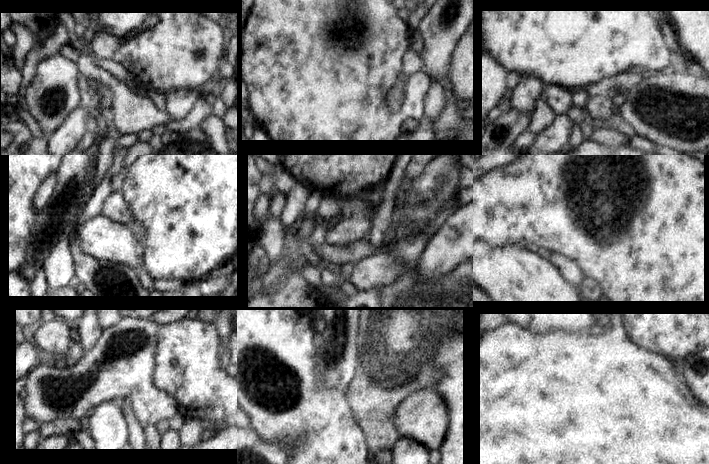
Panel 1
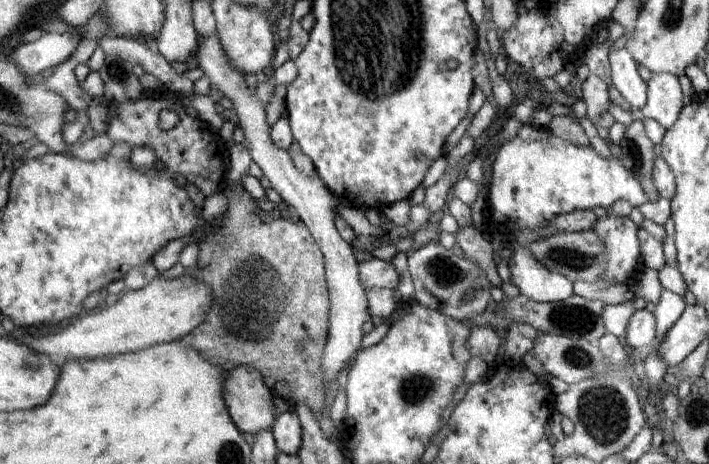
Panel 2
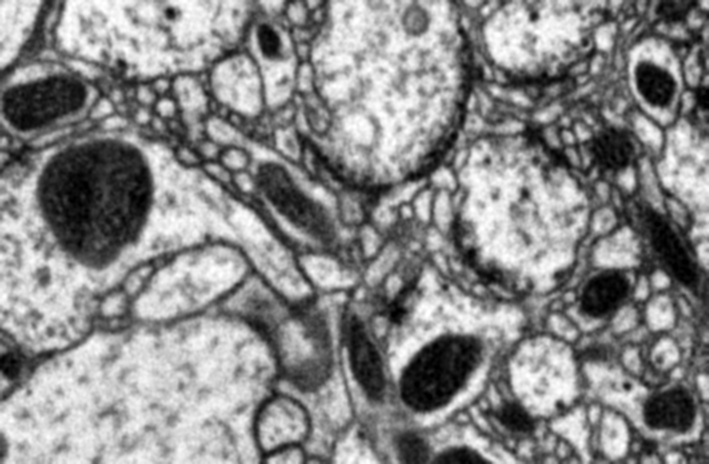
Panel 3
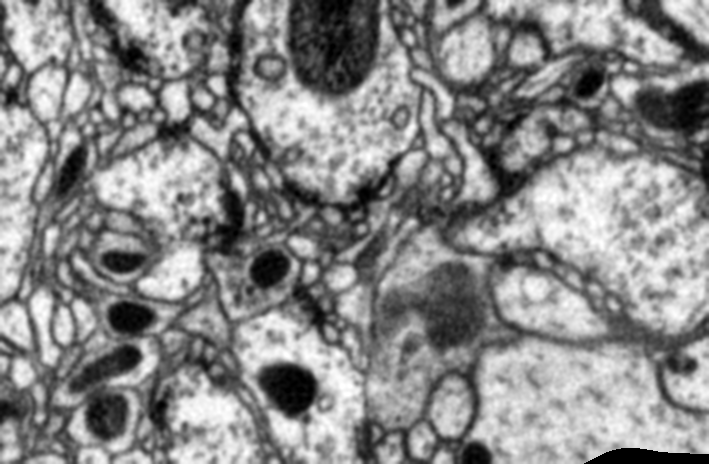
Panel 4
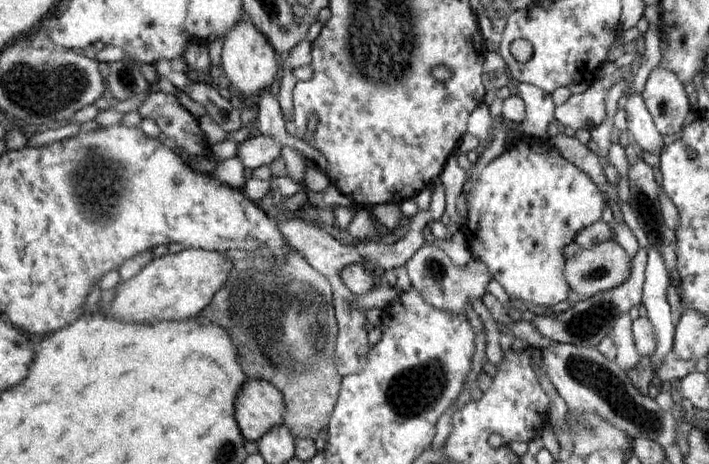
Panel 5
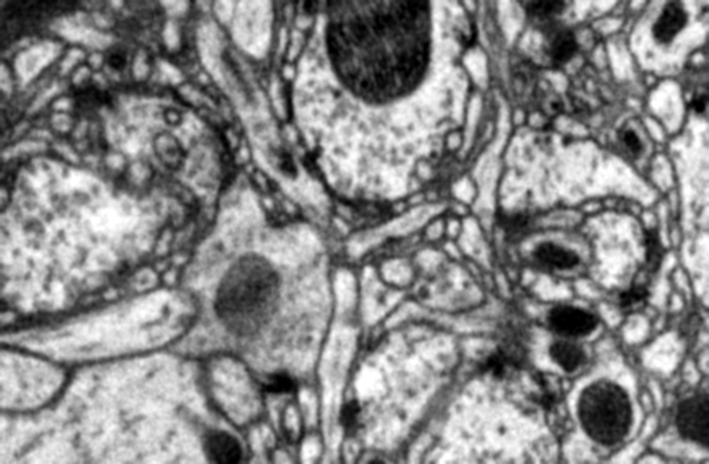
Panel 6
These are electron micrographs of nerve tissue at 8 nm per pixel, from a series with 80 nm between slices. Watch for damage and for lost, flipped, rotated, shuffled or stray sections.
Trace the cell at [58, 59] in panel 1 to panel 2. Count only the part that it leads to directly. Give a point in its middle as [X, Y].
[664, 93]

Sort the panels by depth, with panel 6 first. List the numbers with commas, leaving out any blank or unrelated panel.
6, 2, 4, 5, 1, 3

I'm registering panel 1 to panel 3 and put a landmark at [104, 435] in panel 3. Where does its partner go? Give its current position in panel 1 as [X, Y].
[611, 439]

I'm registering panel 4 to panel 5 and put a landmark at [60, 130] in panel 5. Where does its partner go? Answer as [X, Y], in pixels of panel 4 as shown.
[653, 145]

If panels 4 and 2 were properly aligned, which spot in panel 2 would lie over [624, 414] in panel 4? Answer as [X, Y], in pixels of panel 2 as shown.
[84, 414]

